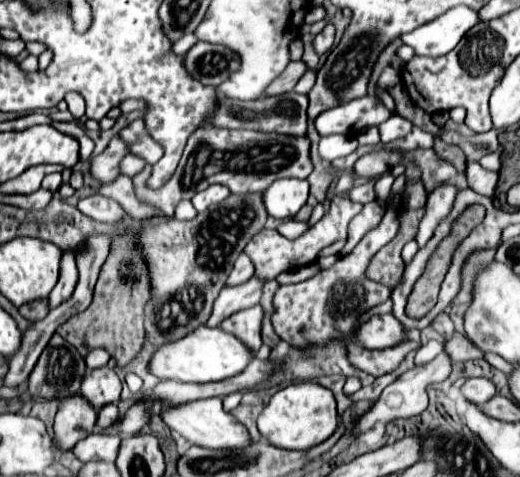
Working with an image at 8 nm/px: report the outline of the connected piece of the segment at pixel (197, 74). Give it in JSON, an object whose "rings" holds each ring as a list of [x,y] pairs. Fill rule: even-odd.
{"rings":[[[199,41],[185,55],[185,67],[189,75],[203,85],[219,87],[231,73],[239,69],[239,55],[231,49],[215,43]]]}

